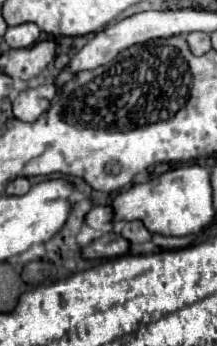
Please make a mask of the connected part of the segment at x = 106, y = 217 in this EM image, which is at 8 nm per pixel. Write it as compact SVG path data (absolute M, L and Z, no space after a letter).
M95 205L87 215L85 215L85 223L93 229L99 229L103 233L111 231L113 229L113 209L111 207L101 207L101 205Z

